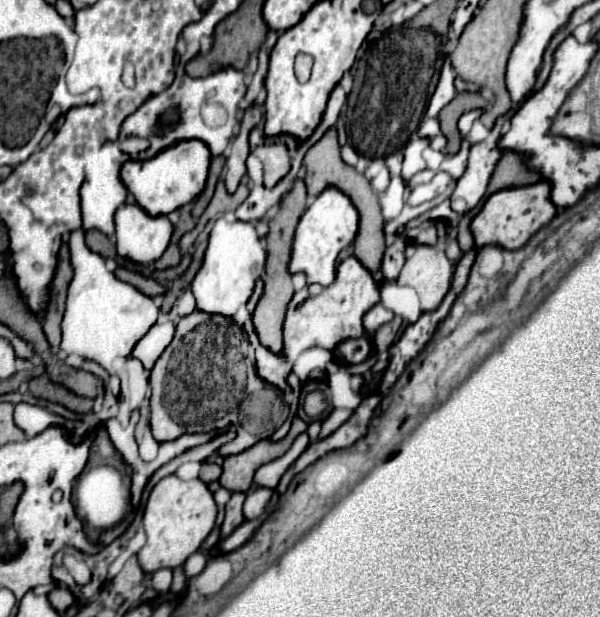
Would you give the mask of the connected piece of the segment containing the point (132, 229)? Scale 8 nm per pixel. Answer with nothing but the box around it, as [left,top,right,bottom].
[114,204,172,264]

